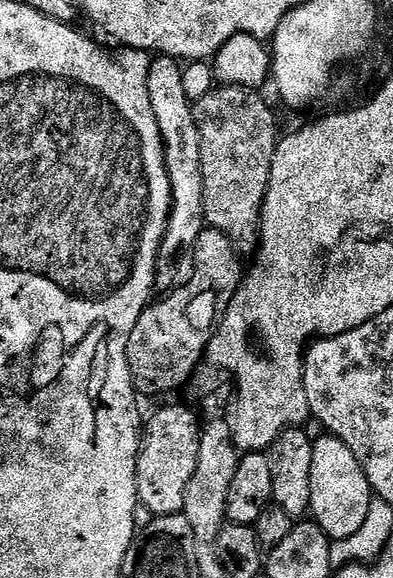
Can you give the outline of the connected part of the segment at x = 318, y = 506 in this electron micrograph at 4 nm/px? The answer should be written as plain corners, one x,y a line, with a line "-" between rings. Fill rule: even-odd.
324,434
314,440
310,473
310,514
314,522
333,541
347,538
361,529
373,498
368,478
353,451
334,435

